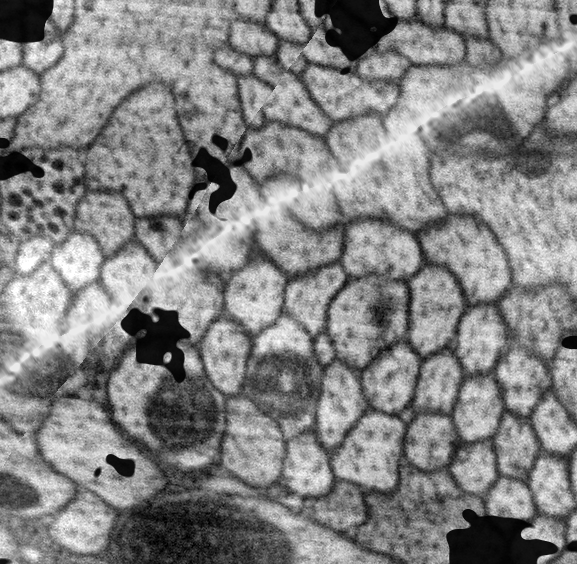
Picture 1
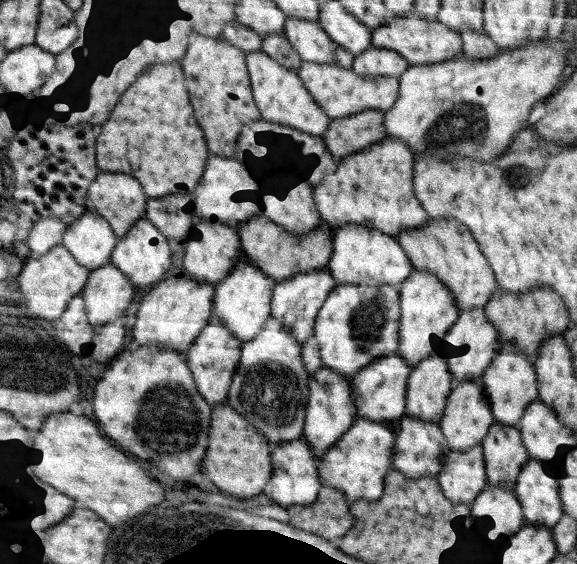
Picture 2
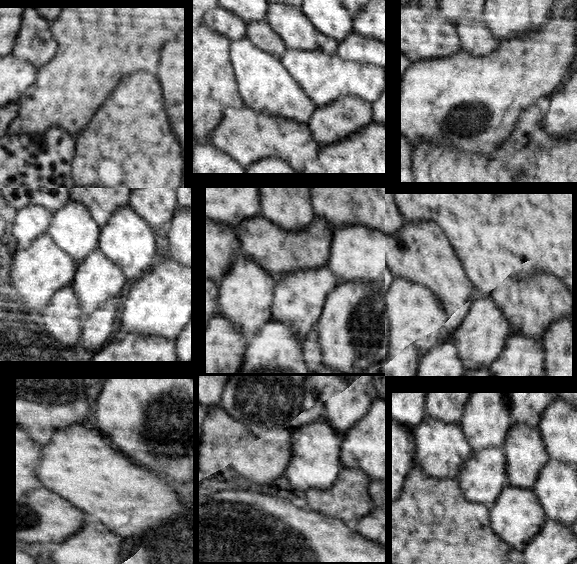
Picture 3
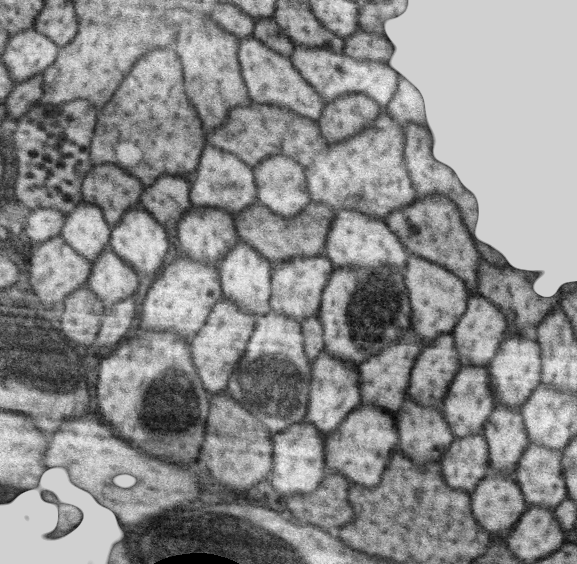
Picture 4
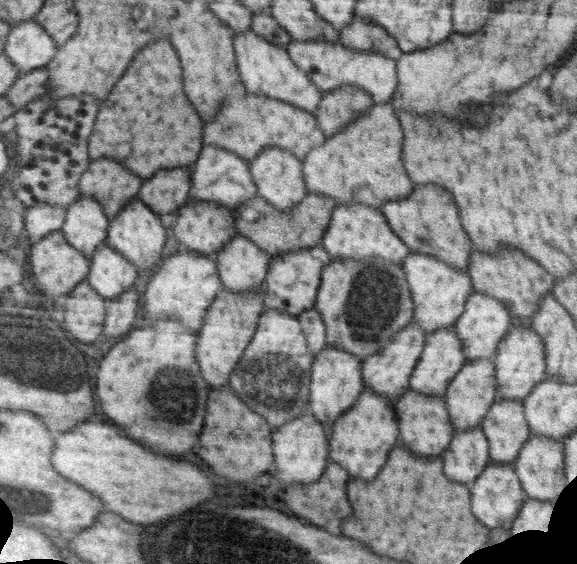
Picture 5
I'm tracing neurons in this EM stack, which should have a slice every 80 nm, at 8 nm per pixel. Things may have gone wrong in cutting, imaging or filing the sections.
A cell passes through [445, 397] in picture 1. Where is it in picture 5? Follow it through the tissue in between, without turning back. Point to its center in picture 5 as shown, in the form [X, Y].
[443, 358]

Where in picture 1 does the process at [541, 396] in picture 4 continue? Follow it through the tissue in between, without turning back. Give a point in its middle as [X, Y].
[555, 427]

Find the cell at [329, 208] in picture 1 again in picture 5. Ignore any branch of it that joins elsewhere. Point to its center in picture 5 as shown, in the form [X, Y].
[279, 176]

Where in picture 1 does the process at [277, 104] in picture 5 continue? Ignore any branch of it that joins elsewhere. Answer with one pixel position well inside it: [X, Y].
[276, 149]

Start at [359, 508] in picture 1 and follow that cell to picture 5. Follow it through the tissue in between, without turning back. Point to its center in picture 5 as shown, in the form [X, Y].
[319, 503]

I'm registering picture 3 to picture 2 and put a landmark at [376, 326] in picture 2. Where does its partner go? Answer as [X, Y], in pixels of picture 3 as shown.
[377, 332]

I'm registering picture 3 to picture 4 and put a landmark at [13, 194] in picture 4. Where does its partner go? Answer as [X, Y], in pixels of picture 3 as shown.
[0, 188]

